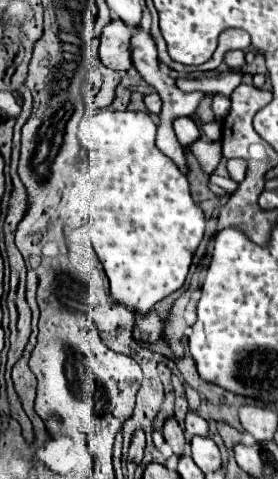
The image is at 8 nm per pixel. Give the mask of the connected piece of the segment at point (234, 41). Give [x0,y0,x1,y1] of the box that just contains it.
[190,28,251,72]

